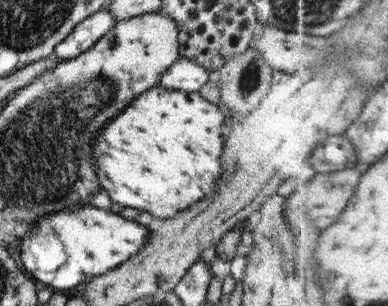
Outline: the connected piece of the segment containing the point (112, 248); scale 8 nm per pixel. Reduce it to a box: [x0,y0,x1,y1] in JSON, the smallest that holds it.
[18,205,149,289]

